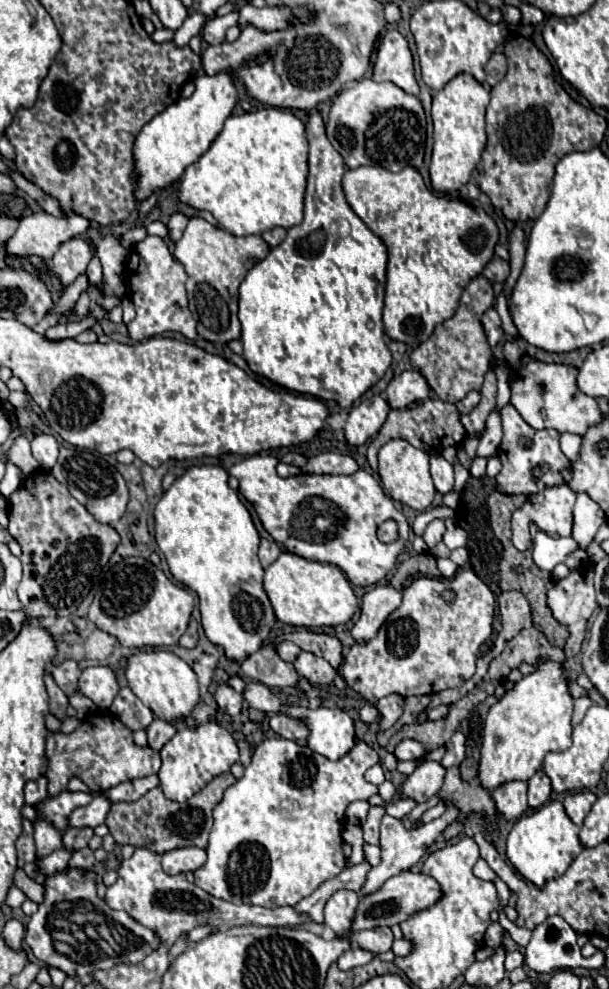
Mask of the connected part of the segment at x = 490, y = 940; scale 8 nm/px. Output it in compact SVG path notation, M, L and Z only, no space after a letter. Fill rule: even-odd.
M493 921L493 923L487 927L484 944L487 947L497 947L497 945L502 942L503 932L503 927L501 927L497 921Z

